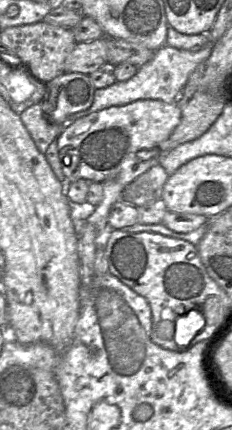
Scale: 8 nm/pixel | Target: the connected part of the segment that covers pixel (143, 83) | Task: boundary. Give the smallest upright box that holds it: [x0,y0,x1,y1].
[66,44,211,126]

